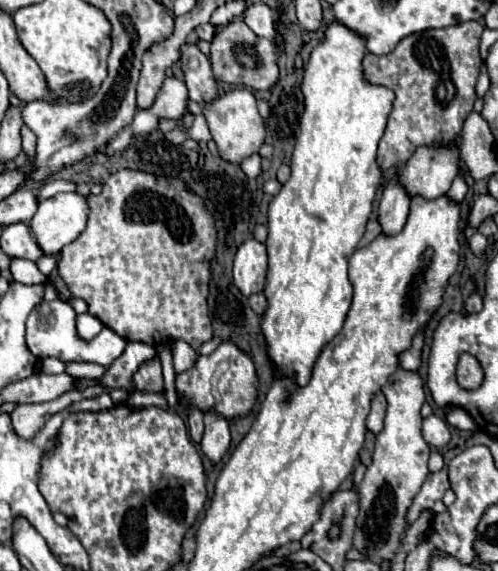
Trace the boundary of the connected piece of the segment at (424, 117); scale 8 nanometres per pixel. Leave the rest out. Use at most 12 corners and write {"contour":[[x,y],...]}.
{"contour":[[480,22],[366,54],[396,94],[378,164],[460,136],[476,102]]}

